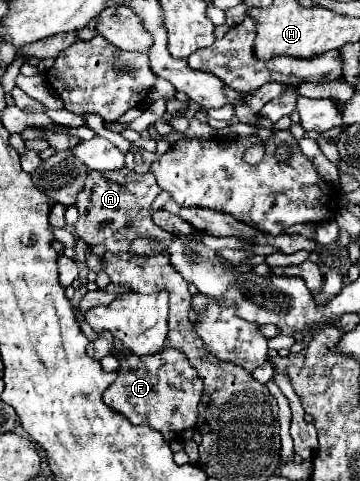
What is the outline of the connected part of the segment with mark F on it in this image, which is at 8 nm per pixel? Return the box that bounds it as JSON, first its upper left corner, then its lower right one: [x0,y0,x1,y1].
[103,345,203,443]

